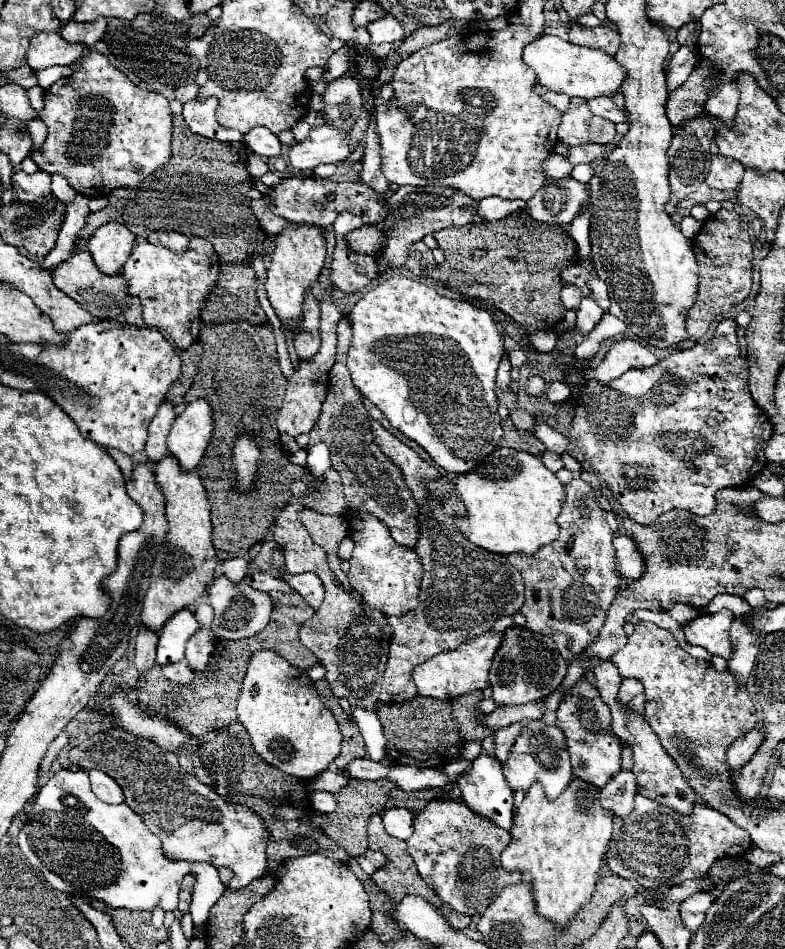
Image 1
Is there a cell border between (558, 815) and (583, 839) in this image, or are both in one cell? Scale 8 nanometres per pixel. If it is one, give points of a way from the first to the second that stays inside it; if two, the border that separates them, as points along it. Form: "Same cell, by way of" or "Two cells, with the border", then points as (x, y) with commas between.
Same cell, by way of (564, 834)

